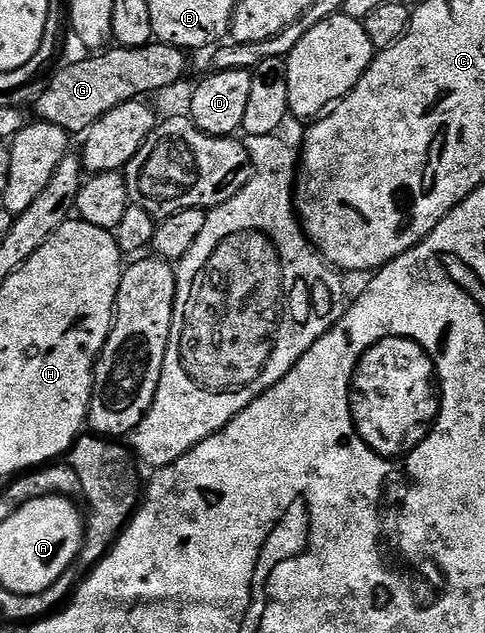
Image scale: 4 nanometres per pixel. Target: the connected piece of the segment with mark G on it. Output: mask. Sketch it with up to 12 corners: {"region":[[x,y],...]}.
{"region":[[115,45],[64,67],[34,102],[85,135],[120,104],[176,85],[187,51]]}

